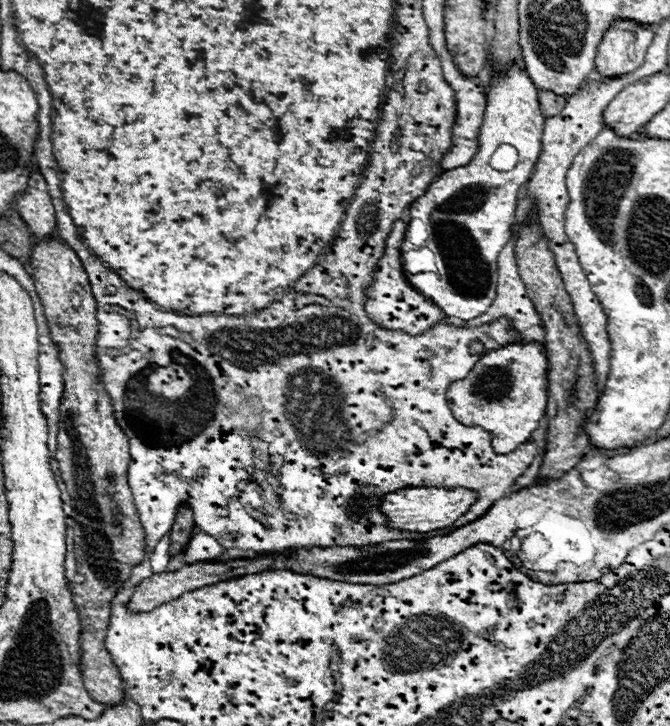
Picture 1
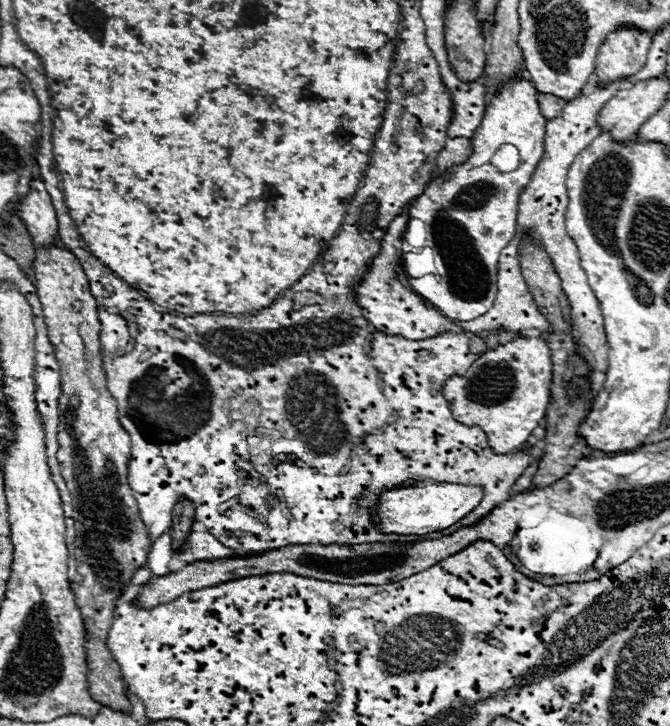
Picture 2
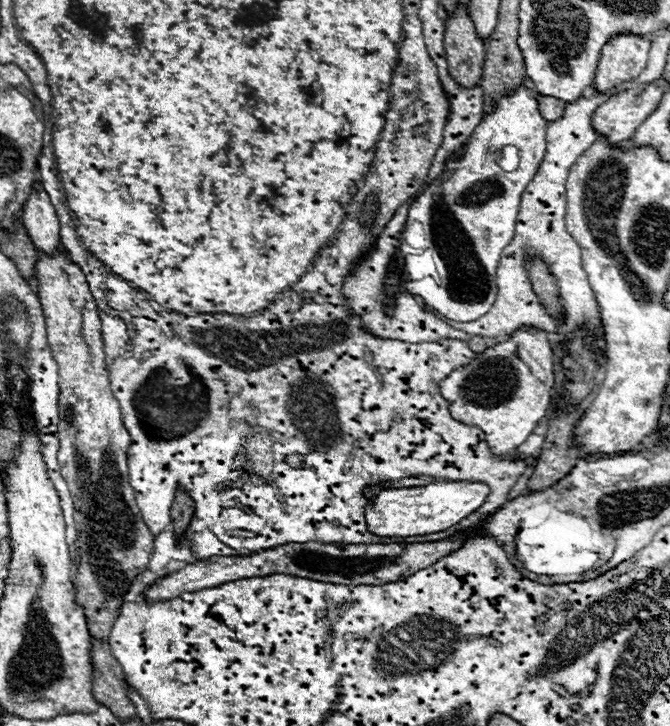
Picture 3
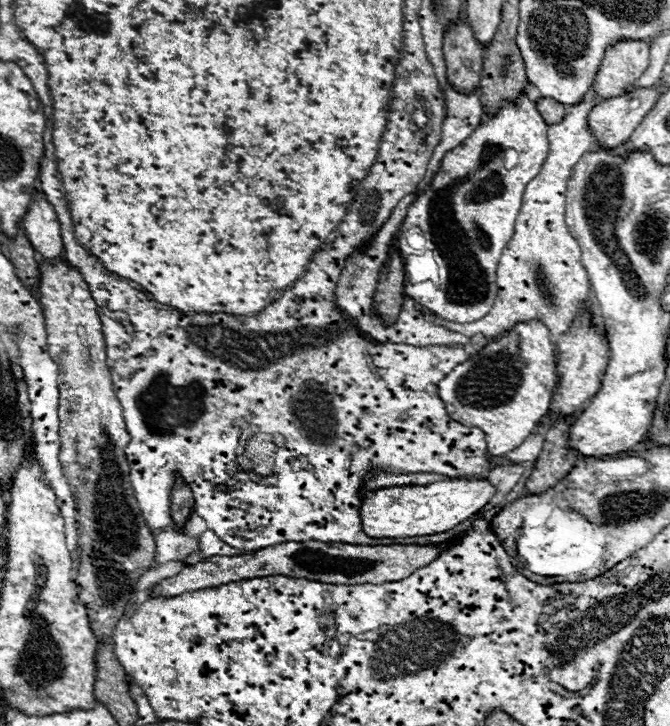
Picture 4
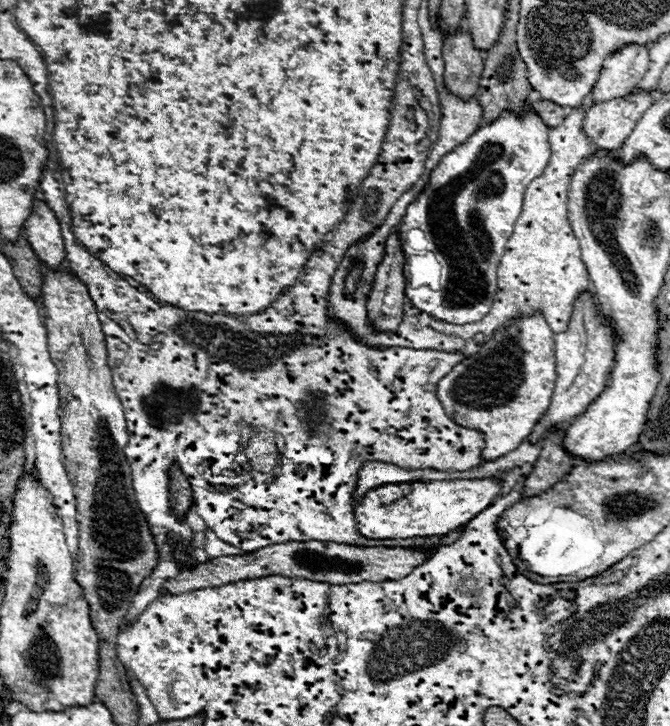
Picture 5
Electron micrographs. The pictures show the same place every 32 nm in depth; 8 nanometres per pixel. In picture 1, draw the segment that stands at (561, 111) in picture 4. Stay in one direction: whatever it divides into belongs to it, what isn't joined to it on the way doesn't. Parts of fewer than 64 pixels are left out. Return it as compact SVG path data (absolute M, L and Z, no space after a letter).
M540 90L540 92L538 92L538 102L540 102L540 110L542 110L542 114L548 118L548 116L556 116L556 114L562 112L566 98L562 98L562 96L554 96L554 94L548 94L548 92Z

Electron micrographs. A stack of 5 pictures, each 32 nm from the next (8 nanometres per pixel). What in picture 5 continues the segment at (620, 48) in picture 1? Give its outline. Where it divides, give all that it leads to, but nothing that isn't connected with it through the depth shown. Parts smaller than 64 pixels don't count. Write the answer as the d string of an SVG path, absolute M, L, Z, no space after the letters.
M626 46L614 56L606 58L602 74L594 86L594 102L630 96L638 90L638 82L648 70L646 46Z

